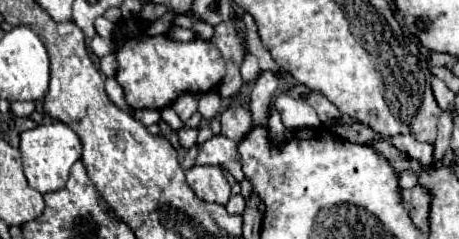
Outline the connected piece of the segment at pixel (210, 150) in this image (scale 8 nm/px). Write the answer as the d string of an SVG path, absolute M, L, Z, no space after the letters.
M216 135L210 141L202 143L198 147L198 159L196 165L214 165L214 167L224 167L230 171L236 181L244 179L242 165L240 165L240 153L238 153L238 143L224 137Z

